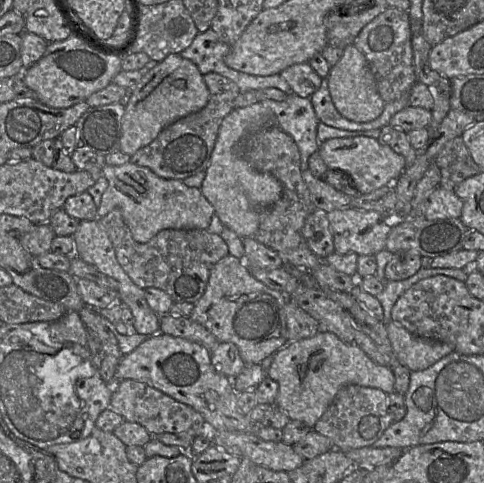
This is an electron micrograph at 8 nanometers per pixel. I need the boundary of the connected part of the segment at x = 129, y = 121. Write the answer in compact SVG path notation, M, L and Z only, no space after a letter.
M171 53L158 62L129 90L128 98L123 101L125 113L119 143L119 150L129 156L150 144L168 125L203 109L209 100L209 90L203 74L192 61L178 53Z

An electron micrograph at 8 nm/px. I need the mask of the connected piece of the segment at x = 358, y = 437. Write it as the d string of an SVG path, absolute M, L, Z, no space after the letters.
M346 385L338 390L312 430L329 438L334 448L346 451L373 446L393 422L385 392L377 388Z

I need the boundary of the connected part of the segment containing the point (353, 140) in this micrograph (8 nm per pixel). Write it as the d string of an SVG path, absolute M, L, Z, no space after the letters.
M366 136L328 139L320 144L318 153L328 169L347 174L361 195L392 185L406 168L403 156L380 143L378 139Z

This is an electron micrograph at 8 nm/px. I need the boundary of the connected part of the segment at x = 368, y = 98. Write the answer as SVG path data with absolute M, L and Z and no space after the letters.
M354 44L343 48L341 58L330 68L327 81L331 99L337 111L346 119L361 123L370 122L383 112L386 103L378 92L364 54Z

